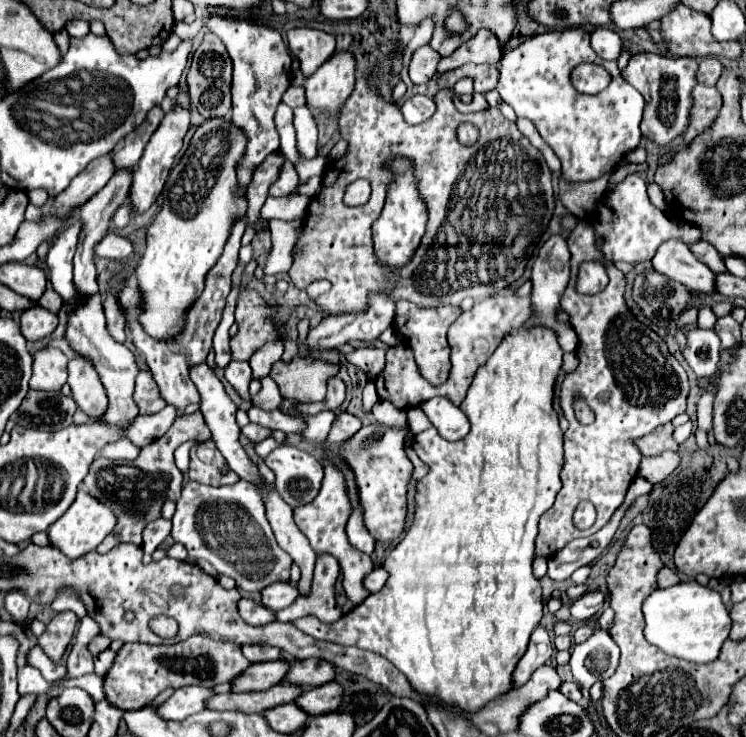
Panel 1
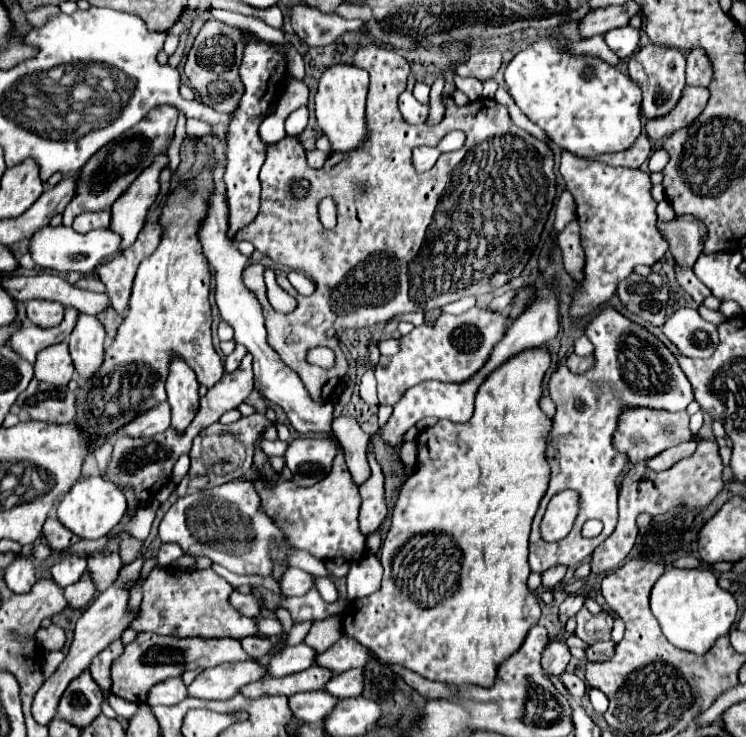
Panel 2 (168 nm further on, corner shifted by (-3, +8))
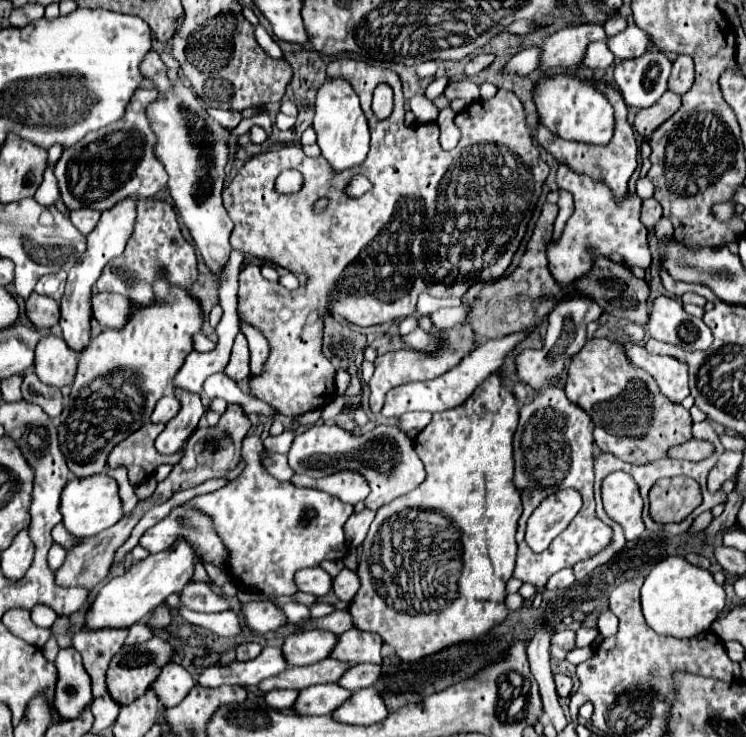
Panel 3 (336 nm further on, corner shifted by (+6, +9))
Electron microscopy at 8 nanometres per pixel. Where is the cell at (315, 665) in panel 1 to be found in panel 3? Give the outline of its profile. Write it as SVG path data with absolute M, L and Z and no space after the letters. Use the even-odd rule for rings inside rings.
M350 629L338 635L338 645L334 647L332 659L356 663L382 663L382 637L378 633L366 633L360 629Z

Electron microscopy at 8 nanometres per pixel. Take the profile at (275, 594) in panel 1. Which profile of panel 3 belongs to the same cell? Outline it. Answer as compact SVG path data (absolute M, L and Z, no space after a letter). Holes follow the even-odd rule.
M310 567L310 569L298 571L296 585L304 593L322 597L322 595L330 593L330 589L332 589L332 577L324 569L320 569L320 567Z

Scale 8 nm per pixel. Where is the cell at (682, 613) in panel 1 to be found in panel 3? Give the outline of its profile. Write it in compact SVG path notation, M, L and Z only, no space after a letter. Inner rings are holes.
M680 555L666 557L658 565L654 565L654 569L644 579L640 595L646 623L658 635L670 635L678 639L696 637L698 633L706 631L710 623L718 617L718 613L724 609L726 601L724 589L706 569L688 563Z

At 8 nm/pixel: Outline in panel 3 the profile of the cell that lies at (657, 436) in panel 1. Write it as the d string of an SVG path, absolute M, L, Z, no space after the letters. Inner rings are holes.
M590 339L584 349L572 357L566 395L594 421L596 445L626 463L646 465L664 459L670 447L692 439L690 411L660 393L654 377L636 367L616 341Z

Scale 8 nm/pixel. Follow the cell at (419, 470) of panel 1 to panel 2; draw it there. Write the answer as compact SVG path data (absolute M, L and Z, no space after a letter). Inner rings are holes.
M403 442L399 456L401 456L401 462L405 466L411 466L413 468L415 462L417 462L417 446L415 446L415 442Z

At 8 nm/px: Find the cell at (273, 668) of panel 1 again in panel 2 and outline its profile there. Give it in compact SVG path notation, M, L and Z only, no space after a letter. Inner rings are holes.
M305 642L297 644L297 646L289 646L279 650L267 664L267 676L271 678L281 678L281 676L289 676L301 670L307 670L309 666L313 666L315 662L315 650L309 648Z

